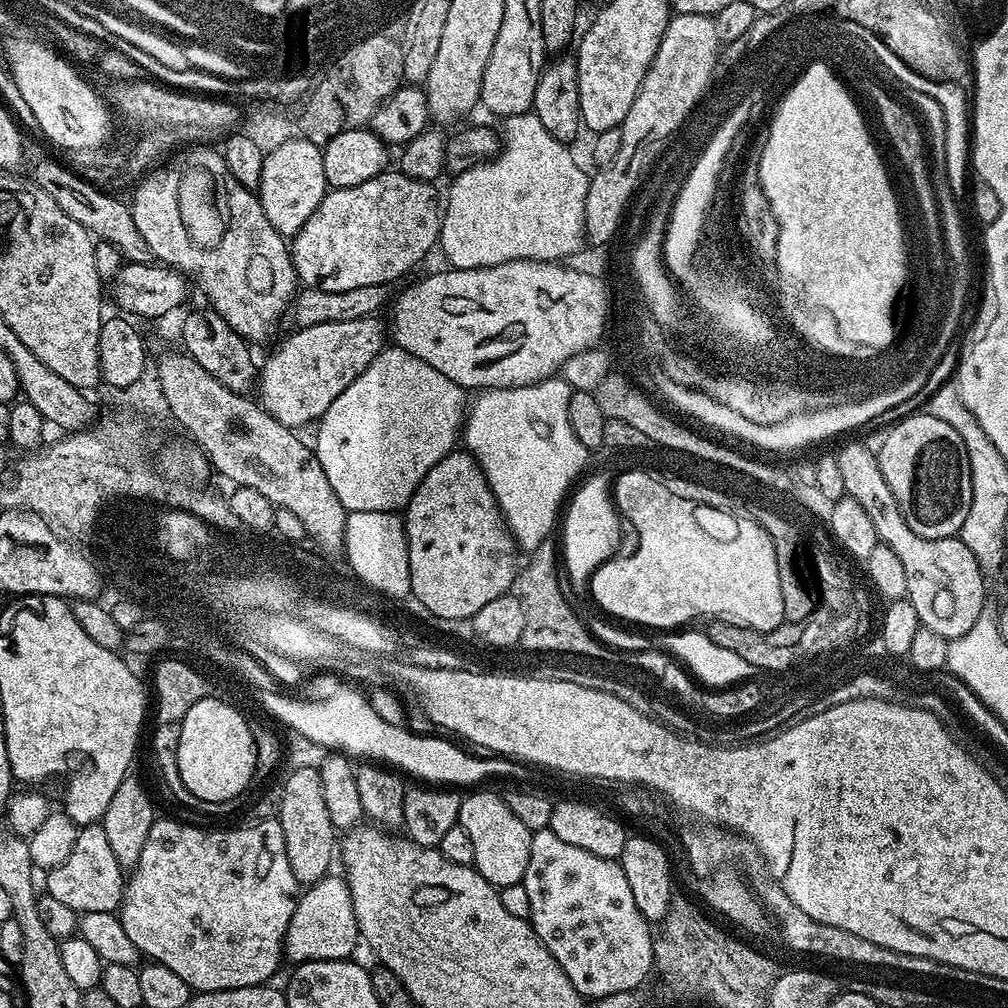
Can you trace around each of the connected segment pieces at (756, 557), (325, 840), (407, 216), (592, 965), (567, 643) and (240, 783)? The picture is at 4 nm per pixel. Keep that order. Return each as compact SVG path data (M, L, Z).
M651 471L645 472L624 472L617 480L614 480L614 503L623 519L634 529L638 538L638 546L630 554L621 554L615 560L607 560L602 567L596 569L596 573L590 581L590 593L594 599L600 603L599 611L615 618L617 621L633 620L636 624L645 624L648 628L668 628L676 630L687 625L687 620L696 620L699 616L714 620L728 620L731 624L753 628L765 634L772 634L779 624L785 623L784 611L782 610L782 582L780 581L780 571L778 570L778 558L774 554L772 539L768 536L768 531L755 519L750 518L747 524L736 524L736 519L730 512L720 516L720 508L712 510L706 508L695 508L690 502L685 502L676 497L676 494L664 492L664 487L656 482Z
M293 767L290 772L288 781L280 788L282 810L278 819L286 842L286 858L290 858L290 870L294 870L296 883L311 886L329 875L332 855L338 852L338 831L326 808L319 771L315 767Z
M385 170L370 178L370 182L362 182L362 186L325 192L318 210L306 218L306 226L290 240L297 281L322 290L358 290L358 286L388 286L391 280L406 275L431 248L437 247L440 239L442 204L436 201L436 192L431 187L427 180L415 180L399 170Z
M547 827L532 833L530 862L526 862L522 883L530 897L532 929L581 996L600 1000L610 994L639 989L639 984L653 971L654 932L634 902L634 894L626 882L626 874L622 874L619 860L598 858L598 854L590 854L590 850L570 846L570 842L562 842L562 838Z
M551 539L543 540L539 546L527 557L528 565L521 567L518 572L518 592L524 602L526 626L520 639L523 647L528 647L532 652L577 652L580 656L600 656L606 652L604 644L588 631L588 625L579 616L576 617L574 609L568 605L564 592L560 589L560 576L556 573L558 568L558 548L552 545Z
M209 694L204 699L195 702L190 706L190 710L186 710L186 714L179 720L181 726L181 737L178 745L178 774L180 775L180 781L184 784L186 790L194 796L194 798L200 800L205 805L207 804L224 804L227 800L232 800L235 796L240 796L248 788L248 783L253 783L255 774L255 744L252 737L251 723L244 721L244 716L235 708L232 704L227 704L224 700L215 700L215 695Z

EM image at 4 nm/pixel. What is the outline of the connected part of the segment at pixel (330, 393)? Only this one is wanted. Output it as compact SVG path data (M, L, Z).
M367 316L354 322L322 322L318 326L306 326L296 328L292 333L277 346L268 361L263 361L258 372L258 395L259 403L271 414L275 420L282 422L282 426L293 430L300 430L303 424L319 421L326 414L330 402L354 382L374 362L374 358L386 346L386 324L376 316Z

